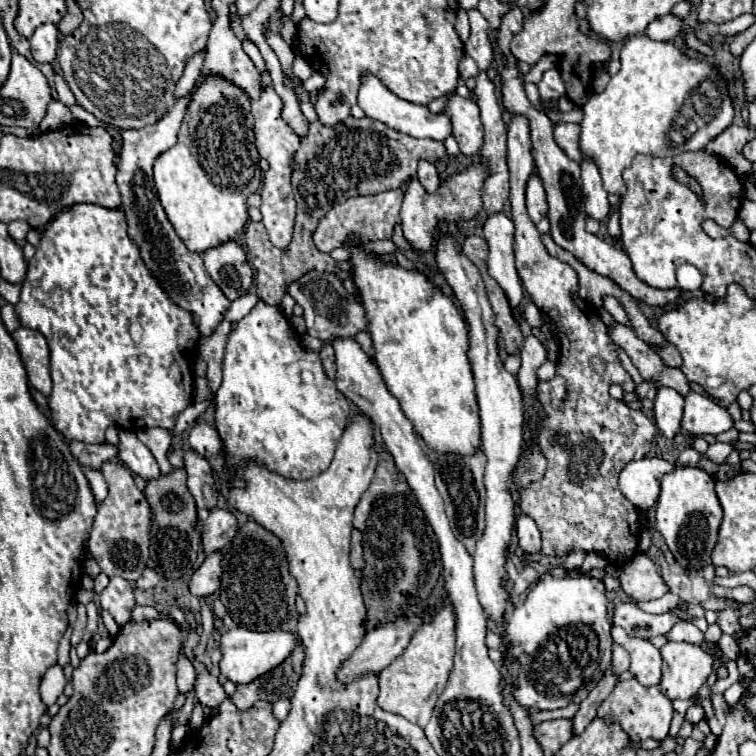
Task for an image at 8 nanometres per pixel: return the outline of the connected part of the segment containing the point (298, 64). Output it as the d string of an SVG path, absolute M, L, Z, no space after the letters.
M296 58L294 60L294 66L292 66L292 70L294 70L294 74L304 82L304 80L308 80L316 70L310 66L310 62L308 60L304 60L304 58Z

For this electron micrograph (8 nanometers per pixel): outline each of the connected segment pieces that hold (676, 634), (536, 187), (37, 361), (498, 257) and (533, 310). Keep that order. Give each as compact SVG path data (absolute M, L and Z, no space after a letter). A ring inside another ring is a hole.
M678 622L670 632L668 638L674 642L692 642L692 644L704 644L704 634L692 624L692 622Z
M532 174L526 184L526 208L534 224L546 216L546 190L536 174Z
M18 328L14 334L14 342L18 344L22 362L28 372L28 382L32 388L50 396L52 380L50 380L50 350L40 332L30 328Z
M494 214L484 224L484 238L488 242L488 272L506 292L510 306L518 308L522 302L522 282L516 272L514 258L514 224L504 214Z
M528 302L524 306L524 316L526 316L526 322L532 326L532 328L540 328L542 326L542 312L536 308L534 302Z

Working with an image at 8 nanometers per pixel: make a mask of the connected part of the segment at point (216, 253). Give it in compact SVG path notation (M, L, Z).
M234 240L214 246L200 256L208 274L220 286L228 300L236 300L250 288L254 274L248 264L246 252Z

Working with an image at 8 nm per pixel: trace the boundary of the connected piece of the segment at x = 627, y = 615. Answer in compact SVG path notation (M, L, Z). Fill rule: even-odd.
M624 602L612 608L610 612L612 626L622 626L630 636L638 638L654 638L658 634L666 634L674 624L676 618L668 612L664 614L646 614L640 608L636 608L632 602Z

